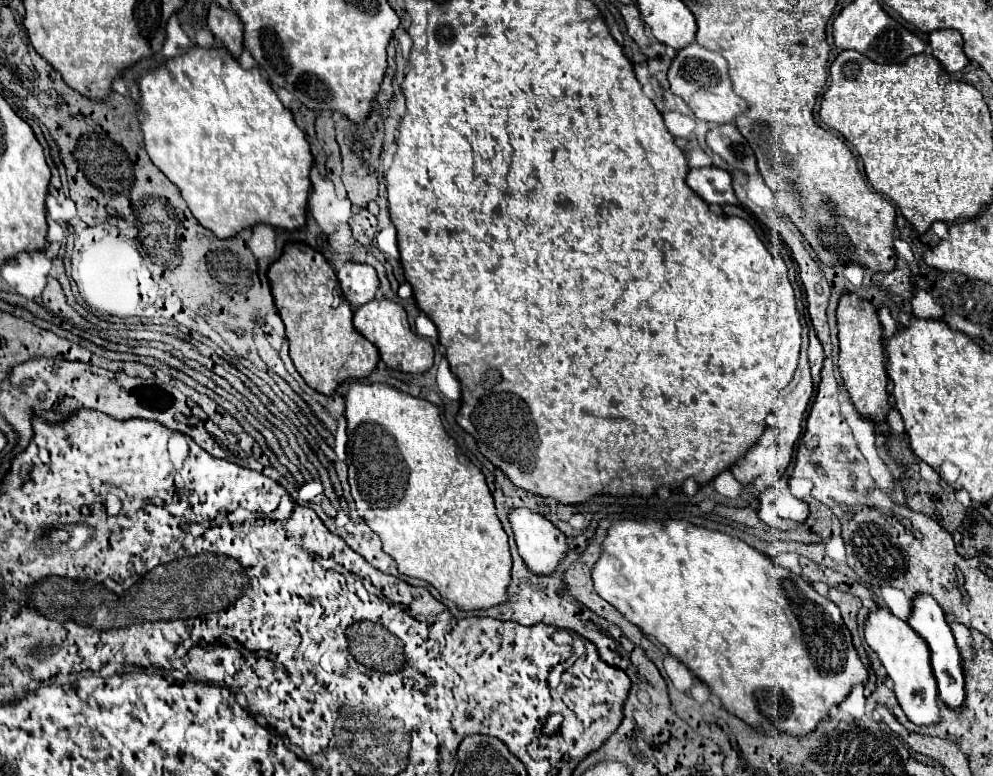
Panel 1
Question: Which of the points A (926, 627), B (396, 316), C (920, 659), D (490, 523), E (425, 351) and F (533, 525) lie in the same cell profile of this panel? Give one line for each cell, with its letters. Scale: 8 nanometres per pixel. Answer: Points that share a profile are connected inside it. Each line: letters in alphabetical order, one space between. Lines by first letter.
A
B E
C
D
F

